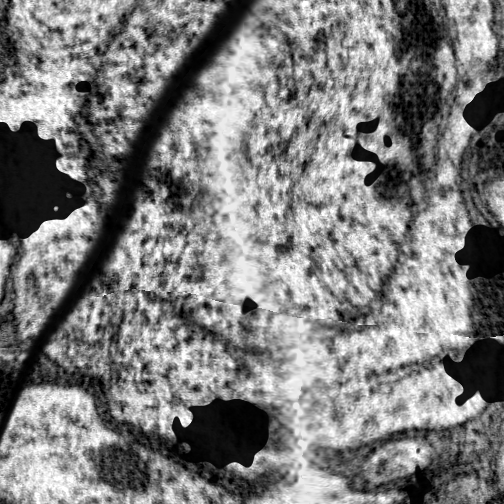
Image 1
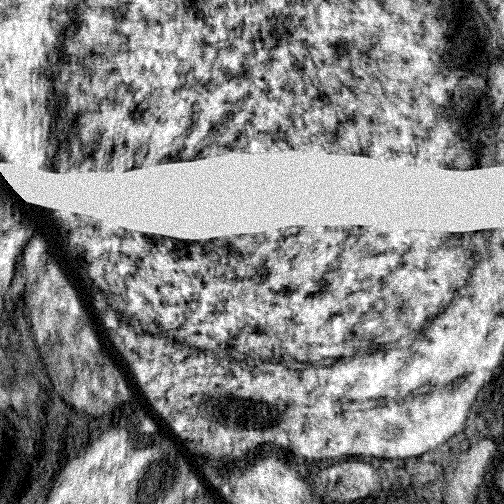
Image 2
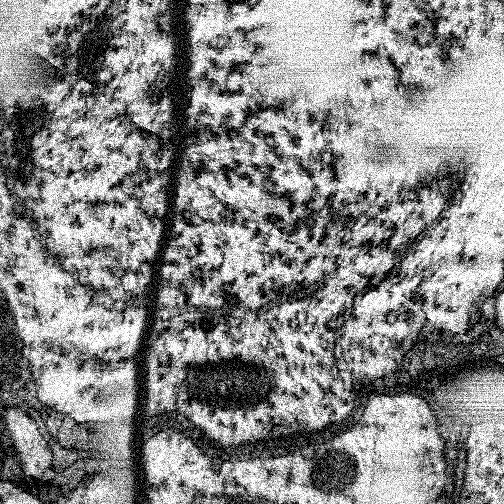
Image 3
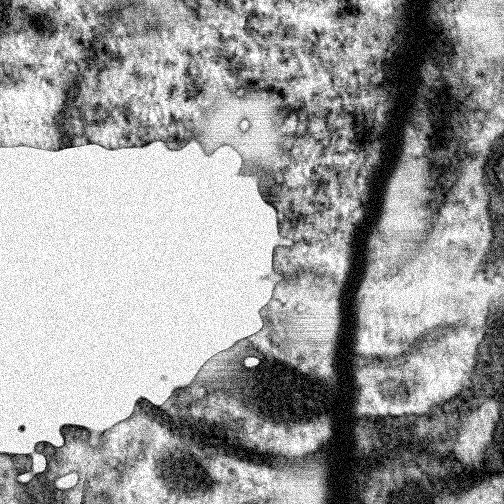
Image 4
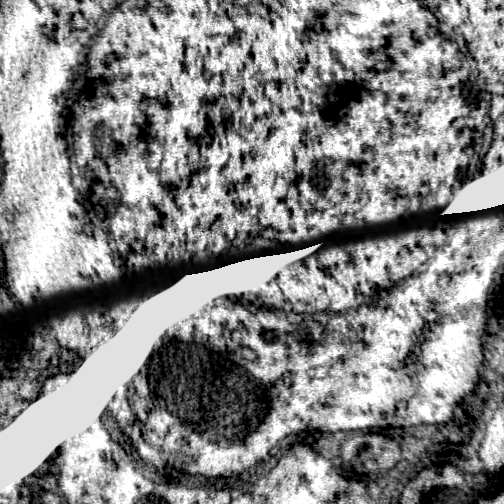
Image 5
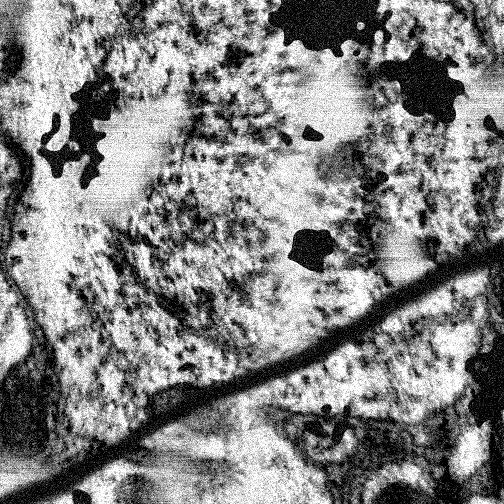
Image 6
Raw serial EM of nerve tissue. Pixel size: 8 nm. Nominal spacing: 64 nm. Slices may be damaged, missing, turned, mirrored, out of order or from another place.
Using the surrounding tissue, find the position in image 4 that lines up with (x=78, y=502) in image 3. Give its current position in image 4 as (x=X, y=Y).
(x=426, y=497)

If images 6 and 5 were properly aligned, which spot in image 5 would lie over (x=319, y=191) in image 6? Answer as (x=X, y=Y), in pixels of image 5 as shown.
(x=313, y=206)

